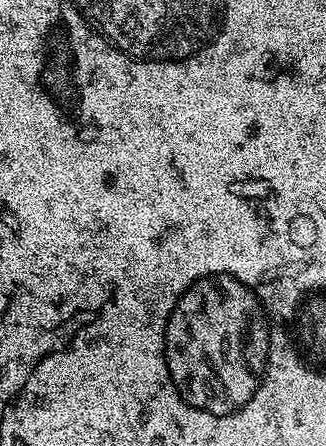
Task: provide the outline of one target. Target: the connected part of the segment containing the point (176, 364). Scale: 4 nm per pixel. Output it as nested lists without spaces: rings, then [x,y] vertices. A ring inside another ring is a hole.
[[[218,278],[218,282],[194,286],[182,303],[174,306],[164,326],[164,357],[182,399],[209,414],[232,414],[240,410],[248,397],[246,374],[266,373],[266,358],[272,345],[267,311],[254,306],[254,298],[238,282]]]

